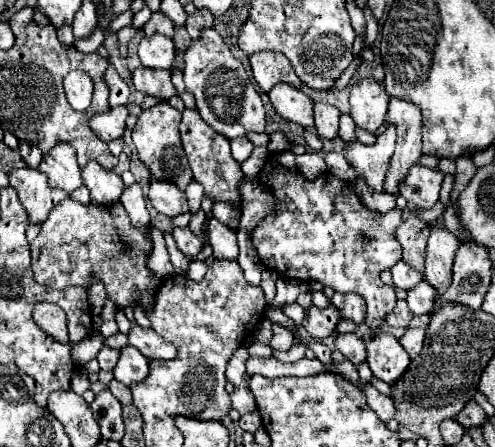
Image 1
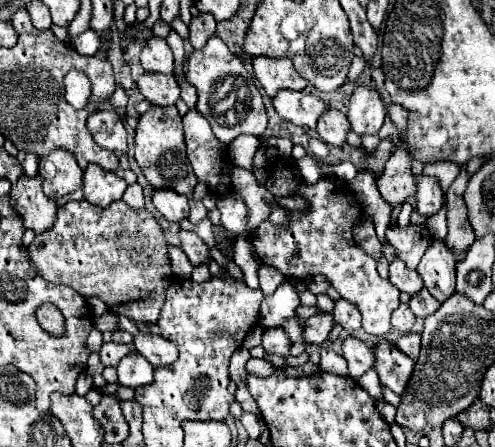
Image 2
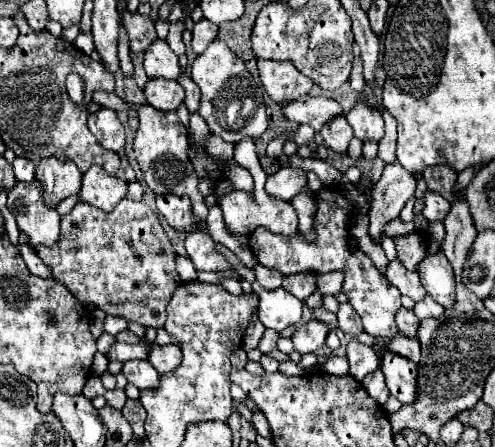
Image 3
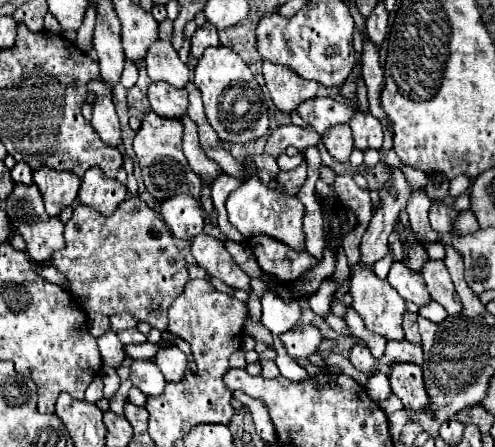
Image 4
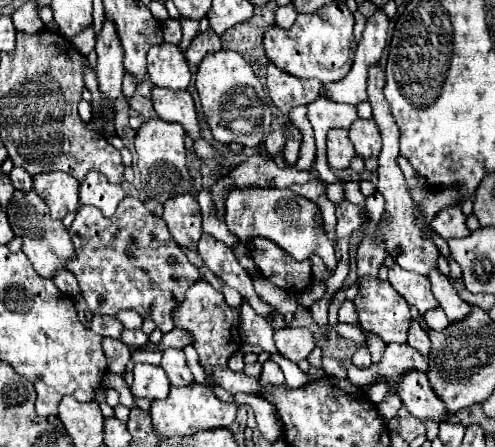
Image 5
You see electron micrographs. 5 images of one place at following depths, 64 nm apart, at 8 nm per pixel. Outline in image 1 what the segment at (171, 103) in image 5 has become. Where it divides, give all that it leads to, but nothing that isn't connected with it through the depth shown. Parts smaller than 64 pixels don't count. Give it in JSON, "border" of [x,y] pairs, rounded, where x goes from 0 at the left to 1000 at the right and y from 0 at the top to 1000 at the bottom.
{"border":[[[275,152],[267,188],[275,201],[299,210],[299,215],[319,215],[319,219],[343,219],[356,210],[347,183],[343,183],[343,157],[307,157],[307,152]]]}

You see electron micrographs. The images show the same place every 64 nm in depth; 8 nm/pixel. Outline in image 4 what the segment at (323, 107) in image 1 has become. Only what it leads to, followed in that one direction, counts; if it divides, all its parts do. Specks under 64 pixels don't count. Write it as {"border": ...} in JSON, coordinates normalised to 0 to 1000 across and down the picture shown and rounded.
{"border":[[[679,277],[671,286],[663,286],[655,300],[651,300],[651,318],[659,327],[659,336],[687,362],[699,362],[707,340],[711,340],[711,327],[715,327],[715,313],[711,313],[711,295],[703,286],[703,277]]]}

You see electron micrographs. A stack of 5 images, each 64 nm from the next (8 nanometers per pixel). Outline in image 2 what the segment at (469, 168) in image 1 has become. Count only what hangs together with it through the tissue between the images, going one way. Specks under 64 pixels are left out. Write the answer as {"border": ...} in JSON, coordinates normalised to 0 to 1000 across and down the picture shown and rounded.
{"border":[[[929,371],[925,398],[913,407],[913,416],[901,430],[901,447],[905,447],[905,528],[901,528],[901,541],[921,564],[921,573],[929,564],[937,564],[937,555],[945,555],[962,537],[954,506],[941,492],[941,456],[933,447],[945,398],[949,398],[949,389],[945,389],[941,371]]]}

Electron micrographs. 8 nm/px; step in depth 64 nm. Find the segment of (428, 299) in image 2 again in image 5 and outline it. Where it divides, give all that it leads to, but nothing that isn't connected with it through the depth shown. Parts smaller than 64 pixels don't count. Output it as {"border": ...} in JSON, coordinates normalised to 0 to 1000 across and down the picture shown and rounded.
{"border":[[[889,685],[869,689],[865,698],[857,698],[857,716],[861,716],[861,725],[869,734],[881,734],[881,738],[893,738],[893,734],[905,729],[905,711],[901,711],[901,702],[897,702],[897,694]]]}

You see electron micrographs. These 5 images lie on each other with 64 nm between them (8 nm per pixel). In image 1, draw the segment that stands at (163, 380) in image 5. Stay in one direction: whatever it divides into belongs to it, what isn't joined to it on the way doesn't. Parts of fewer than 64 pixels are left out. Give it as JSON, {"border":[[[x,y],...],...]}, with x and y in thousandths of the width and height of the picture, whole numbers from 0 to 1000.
{"border":[[[263,770],[242,779],[242,801],[230,823],[230,846],[263,864],[275,850],[291,850],[291,841],[299,841],[299,801],[287,796],[283,783],[267,779]]]}

